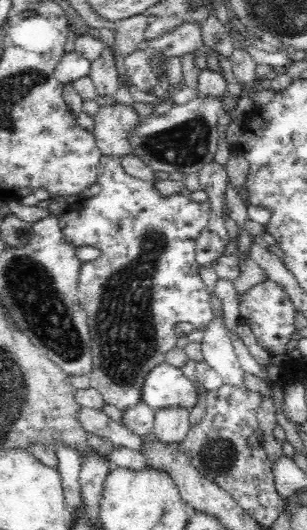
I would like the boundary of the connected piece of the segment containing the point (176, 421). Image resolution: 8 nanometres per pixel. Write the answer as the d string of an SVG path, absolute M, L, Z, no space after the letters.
M178 407L156 410L153 433L162 443L178 444L191 428L189 413L190 410Z

